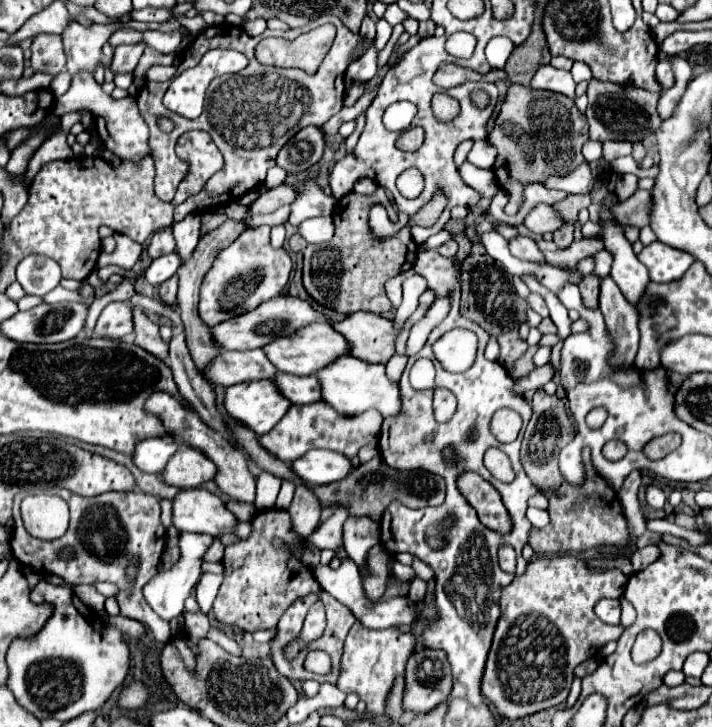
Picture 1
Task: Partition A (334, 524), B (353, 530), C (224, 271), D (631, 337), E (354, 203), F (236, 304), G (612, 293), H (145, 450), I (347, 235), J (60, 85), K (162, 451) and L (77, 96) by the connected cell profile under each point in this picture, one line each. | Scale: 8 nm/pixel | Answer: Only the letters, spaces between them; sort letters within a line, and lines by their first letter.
A
B
C F
D G
E I
H K
J
L

